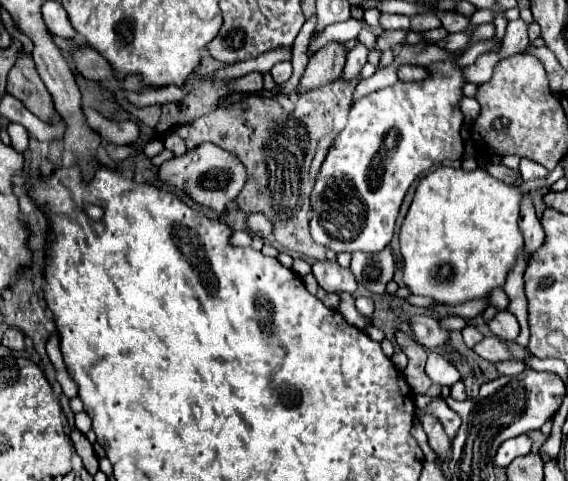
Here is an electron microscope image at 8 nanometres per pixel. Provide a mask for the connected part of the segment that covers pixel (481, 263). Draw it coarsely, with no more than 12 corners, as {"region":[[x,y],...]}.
{"region":[[484,169],[420,179],[404,283],[442,303],[502,287],[520,191]]}

